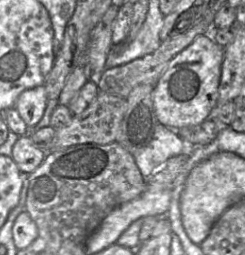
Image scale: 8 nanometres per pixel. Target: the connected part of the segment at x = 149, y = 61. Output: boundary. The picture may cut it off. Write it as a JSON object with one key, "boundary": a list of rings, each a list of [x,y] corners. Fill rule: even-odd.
{"boundary":[[[199,22],[190,30],[171,39],[162,41],[158,49],[156,49],[153,53],[147,54],[124,65],[106,68],[97,84],[99,91],[127,98],[130,92],[138,85],[151,84],[155,86],[163,72],[168,67],[169,62],[177,54],[187,48],[197,36],[209,34],[212,29],[212,25],[213,24],[208,22]]]}

